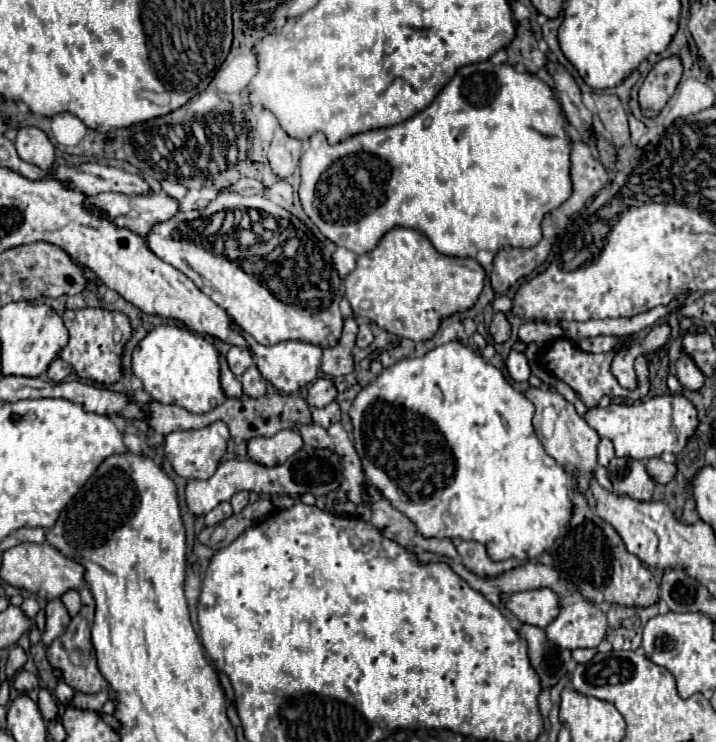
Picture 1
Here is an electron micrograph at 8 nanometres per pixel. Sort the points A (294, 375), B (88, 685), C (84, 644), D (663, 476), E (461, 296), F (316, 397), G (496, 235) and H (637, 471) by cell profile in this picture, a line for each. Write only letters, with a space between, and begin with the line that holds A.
A
B C
D
E
F
G
H

